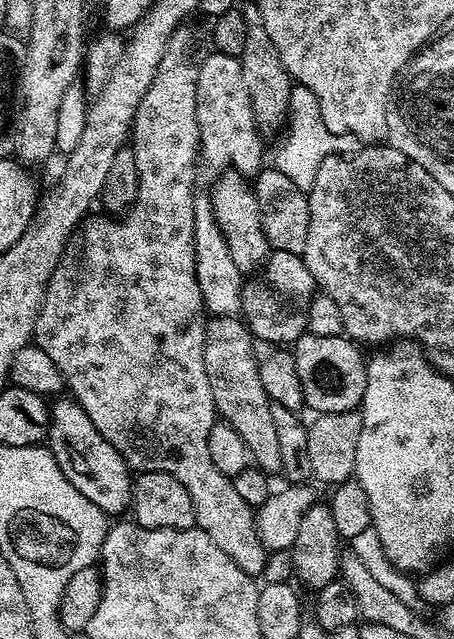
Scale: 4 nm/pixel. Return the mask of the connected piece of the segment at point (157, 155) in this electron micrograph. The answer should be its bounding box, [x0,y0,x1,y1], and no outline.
[34,25,269,577]

